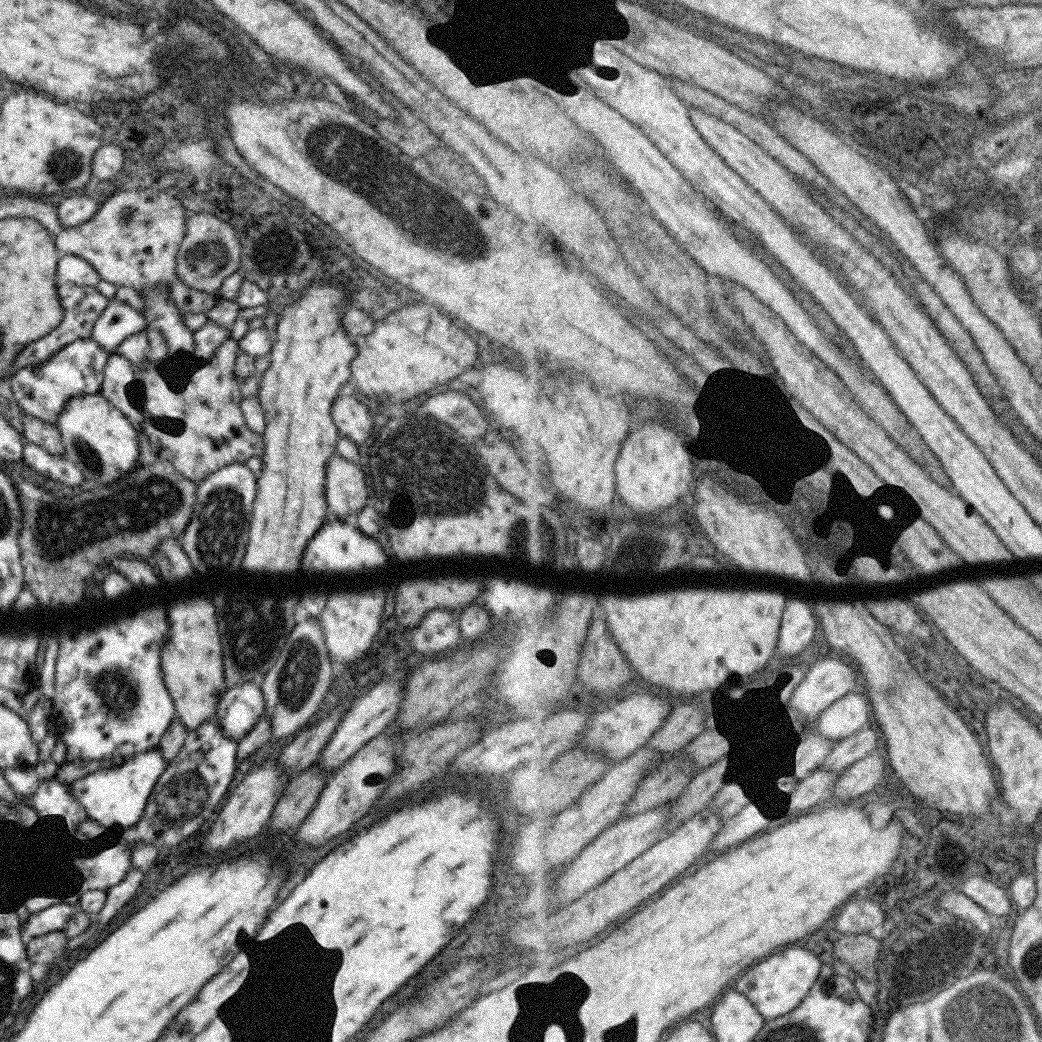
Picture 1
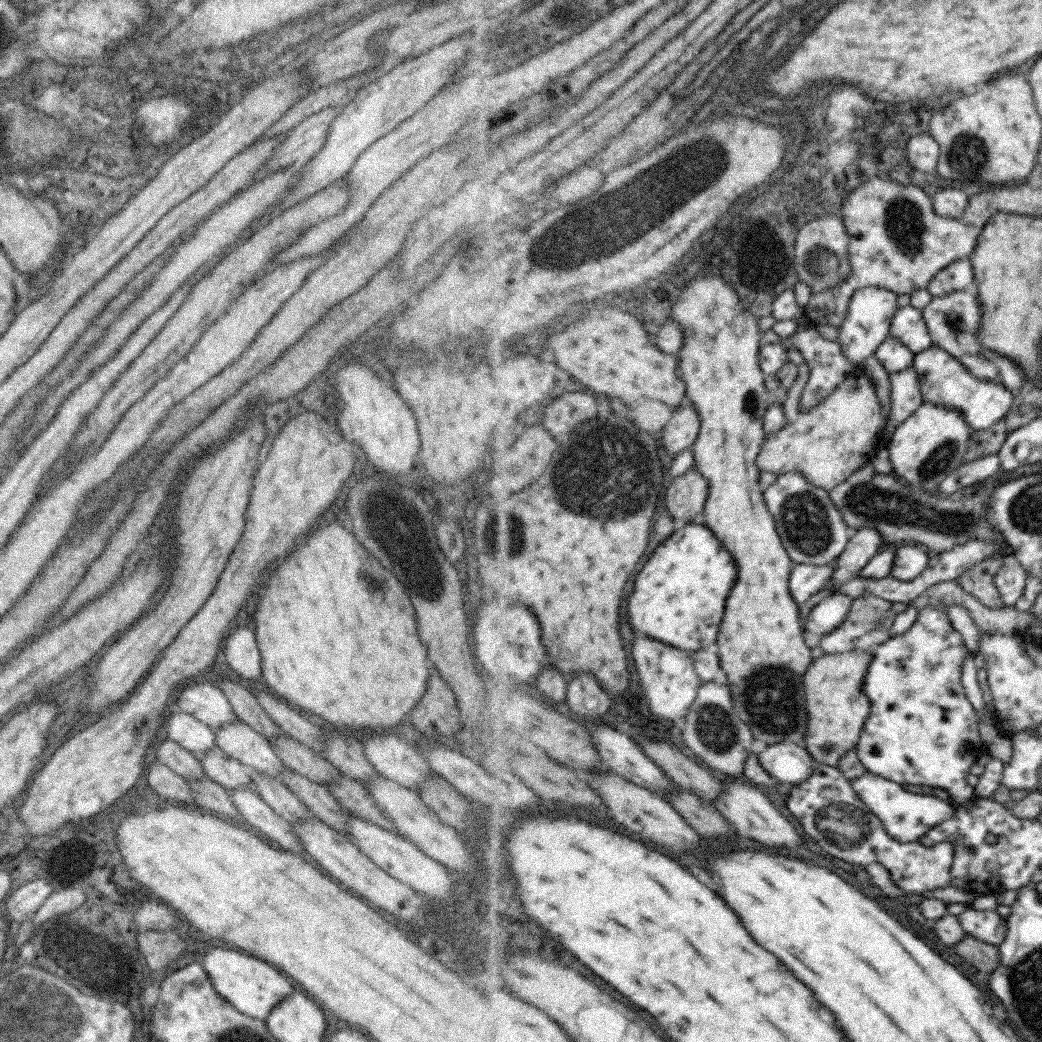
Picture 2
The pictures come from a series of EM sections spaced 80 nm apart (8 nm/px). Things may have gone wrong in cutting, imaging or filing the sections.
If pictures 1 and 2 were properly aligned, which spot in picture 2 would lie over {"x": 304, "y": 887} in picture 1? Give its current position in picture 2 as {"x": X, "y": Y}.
{"x": 720, "y": 903}

